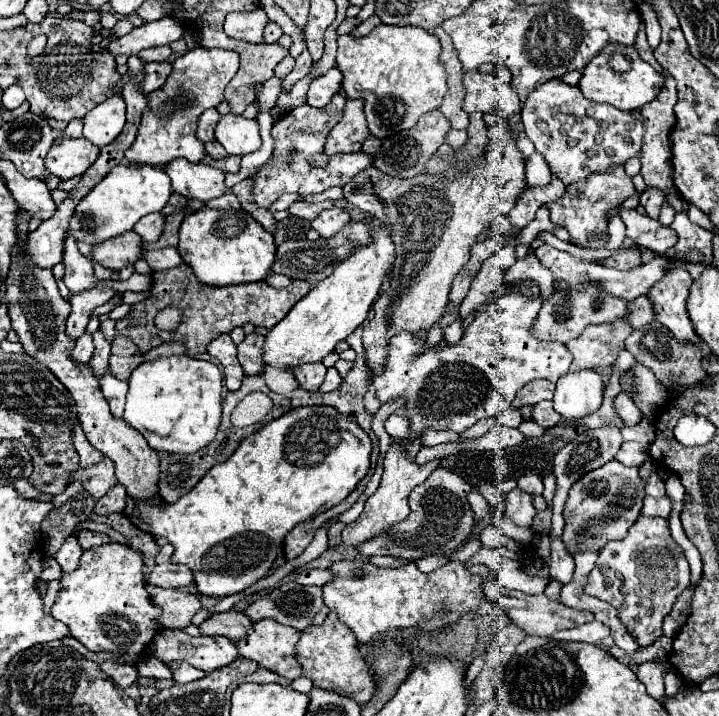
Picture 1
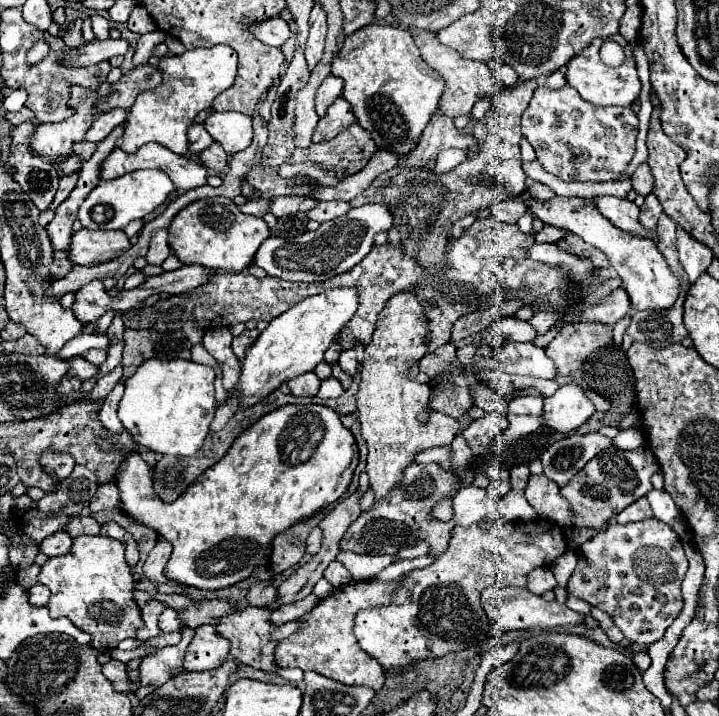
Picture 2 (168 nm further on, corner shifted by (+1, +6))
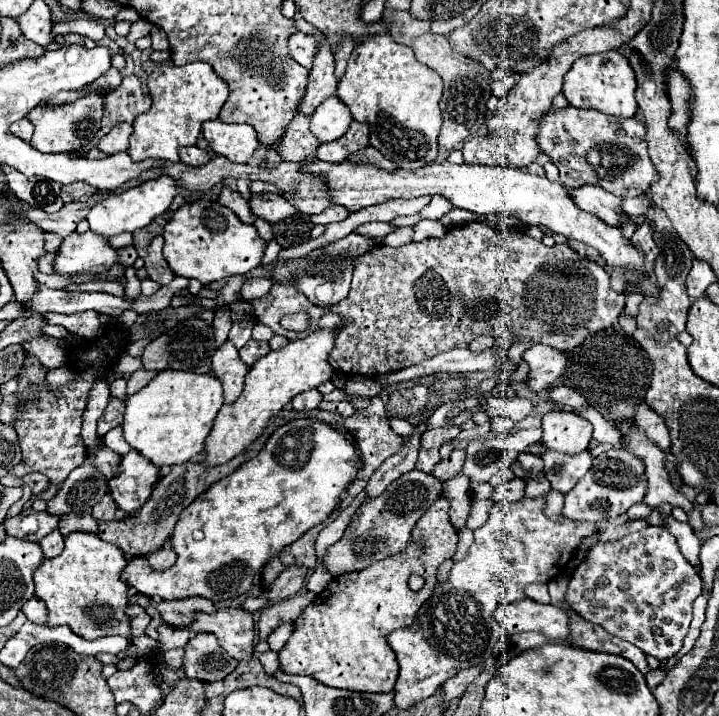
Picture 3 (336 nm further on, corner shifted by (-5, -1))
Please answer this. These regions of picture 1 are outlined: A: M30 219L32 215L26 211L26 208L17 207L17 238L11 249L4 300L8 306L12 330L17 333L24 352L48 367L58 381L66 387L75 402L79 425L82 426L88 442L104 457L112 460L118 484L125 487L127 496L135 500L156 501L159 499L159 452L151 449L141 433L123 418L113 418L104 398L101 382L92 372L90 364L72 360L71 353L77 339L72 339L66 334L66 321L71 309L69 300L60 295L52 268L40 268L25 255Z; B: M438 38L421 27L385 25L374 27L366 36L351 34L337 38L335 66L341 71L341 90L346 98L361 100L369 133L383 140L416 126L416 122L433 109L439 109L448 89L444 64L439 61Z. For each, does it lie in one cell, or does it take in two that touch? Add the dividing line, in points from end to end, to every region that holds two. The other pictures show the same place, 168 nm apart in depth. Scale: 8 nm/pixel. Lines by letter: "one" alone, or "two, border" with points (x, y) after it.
A: one
B: one

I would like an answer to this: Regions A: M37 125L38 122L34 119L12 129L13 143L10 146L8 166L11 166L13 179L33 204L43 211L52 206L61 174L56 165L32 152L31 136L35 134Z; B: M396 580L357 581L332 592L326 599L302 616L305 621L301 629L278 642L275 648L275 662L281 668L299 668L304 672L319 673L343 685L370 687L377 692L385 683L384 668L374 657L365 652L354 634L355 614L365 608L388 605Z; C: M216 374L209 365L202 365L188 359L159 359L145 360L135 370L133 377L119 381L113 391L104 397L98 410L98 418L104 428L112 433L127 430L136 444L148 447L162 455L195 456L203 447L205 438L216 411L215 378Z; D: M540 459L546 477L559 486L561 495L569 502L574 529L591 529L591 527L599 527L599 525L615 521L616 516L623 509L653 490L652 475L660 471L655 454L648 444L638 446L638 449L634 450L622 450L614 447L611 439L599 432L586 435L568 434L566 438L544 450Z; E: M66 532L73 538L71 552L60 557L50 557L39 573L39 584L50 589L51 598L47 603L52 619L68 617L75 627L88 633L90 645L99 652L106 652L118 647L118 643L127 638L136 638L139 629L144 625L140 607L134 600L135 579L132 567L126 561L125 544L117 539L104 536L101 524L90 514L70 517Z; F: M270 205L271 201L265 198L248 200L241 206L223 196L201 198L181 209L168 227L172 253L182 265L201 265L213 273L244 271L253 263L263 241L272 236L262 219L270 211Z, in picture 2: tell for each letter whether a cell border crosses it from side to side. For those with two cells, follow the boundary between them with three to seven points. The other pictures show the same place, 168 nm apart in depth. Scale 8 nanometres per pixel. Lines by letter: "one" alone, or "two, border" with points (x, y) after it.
A: one
B: one
C: two, border (124, 380), (123, 393), (117, 406), (117, 416), (124, 429)
D: two, border (613, 445), (604, 448), (594, 456), (560, 488)
E: two, border (102, 533), (95, 535), (80, 534), (73, 538)
F: two, border (239, 206), (238, 208), (242, 212), (261, 218)

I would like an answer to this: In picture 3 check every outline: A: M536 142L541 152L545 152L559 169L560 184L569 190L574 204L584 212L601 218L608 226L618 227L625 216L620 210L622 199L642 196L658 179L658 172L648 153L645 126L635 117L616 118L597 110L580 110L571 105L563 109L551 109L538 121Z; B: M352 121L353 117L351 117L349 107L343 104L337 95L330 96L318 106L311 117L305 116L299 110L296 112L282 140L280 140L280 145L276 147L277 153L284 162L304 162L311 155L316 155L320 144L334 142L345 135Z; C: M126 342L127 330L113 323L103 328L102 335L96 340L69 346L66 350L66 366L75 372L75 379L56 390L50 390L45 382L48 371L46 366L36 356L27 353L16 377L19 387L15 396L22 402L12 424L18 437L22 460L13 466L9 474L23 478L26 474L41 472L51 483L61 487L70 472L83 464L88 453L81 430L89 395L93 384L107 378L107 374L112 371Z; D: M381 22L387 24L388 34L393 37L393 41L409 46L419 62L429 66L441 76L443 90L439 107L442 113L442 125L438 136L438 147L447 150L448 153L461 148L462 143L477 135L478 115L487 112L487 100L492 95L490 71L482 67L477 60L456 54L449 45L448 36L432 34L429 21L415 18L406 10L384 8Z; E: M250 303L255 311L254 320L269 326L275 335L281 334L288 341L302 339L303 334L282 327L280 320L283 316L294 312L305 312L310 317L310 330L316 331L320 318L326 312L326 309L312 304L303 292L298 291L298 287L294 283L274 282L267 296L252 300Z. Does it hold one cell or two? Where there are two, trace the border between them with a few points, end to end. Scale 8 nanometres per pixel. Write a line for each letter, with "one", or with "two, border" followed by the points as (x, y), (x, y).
A: two, border (569, 190), (573, 187), (592, 183), (622, 198)
B: two, border (310, 117), (308, 130), (320, 143)
C: one
D: one
E: one

